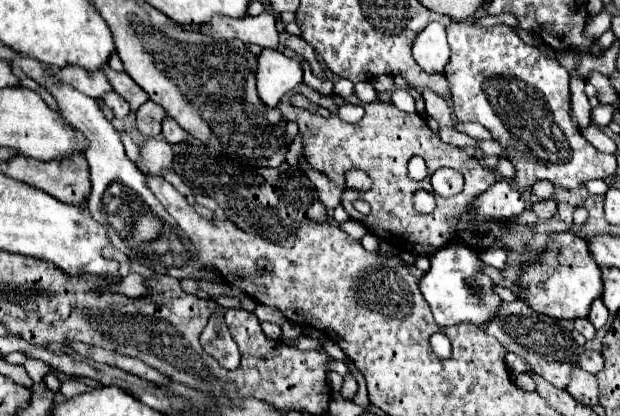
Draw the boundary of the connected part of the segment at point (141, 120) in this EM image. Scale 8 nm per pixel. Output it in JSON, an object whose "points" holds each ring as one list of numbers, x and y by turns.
{"points":[[146,102,136,112,136,126,144,136,156,138,156,136,160,136,160,124,162,124,164,116,166,116,166,110,160,104]]}

